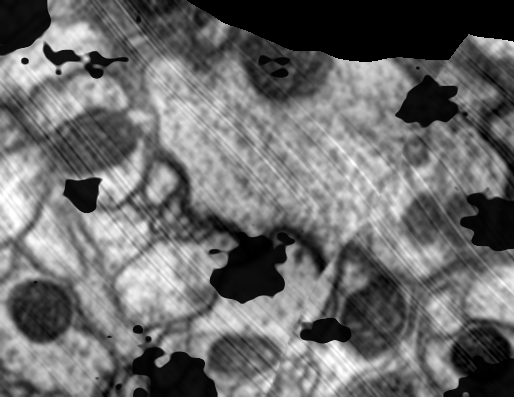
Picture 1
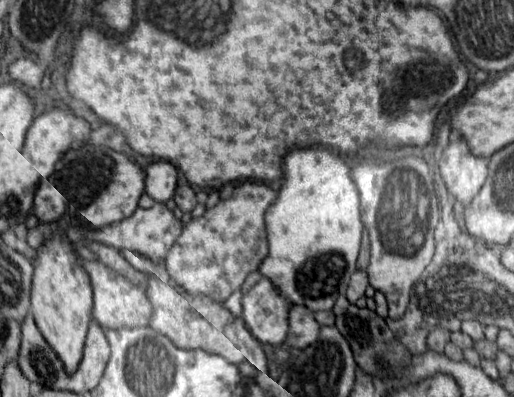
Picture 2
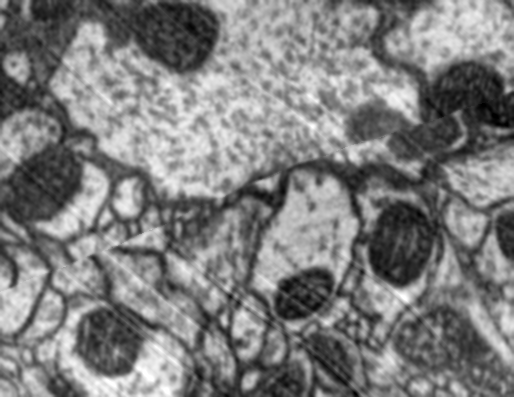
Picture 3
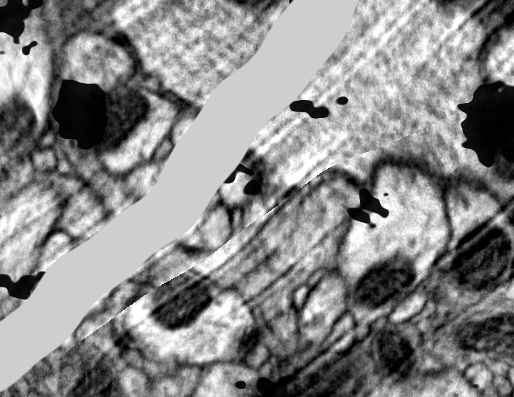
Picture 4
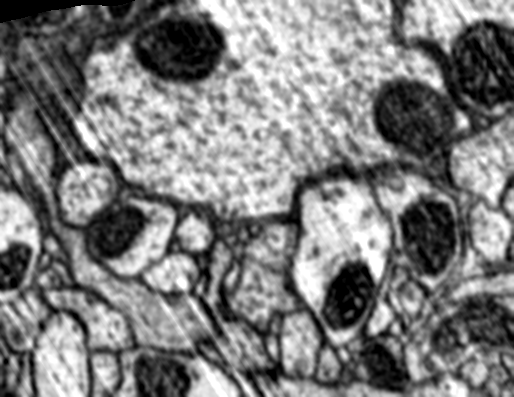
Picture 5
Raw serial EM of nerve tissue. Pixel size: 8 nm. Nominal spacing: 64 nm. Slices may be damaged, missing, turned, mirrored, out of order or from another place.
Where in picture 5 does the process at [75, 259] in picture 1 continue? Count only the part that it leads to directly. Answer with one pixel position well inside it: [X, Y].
[107, 330]

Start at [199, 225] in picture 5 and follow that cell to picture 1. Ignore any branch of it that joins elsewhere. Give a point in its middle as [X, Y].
[162, 179]

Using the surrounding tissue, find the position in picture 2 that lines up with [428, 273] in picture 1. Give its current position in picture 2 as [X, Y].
[430, 137]

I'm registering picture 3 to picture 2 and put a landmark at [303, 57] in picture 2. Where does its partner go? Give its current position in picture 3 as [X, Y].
[283, 92]

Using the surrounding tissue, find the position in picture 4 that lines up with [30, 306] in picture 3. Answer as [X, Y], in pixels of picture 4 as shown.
[34, 242]

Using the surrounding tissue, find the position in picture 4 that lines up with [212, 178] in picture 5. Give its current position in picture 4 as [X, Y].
[274, 135]

